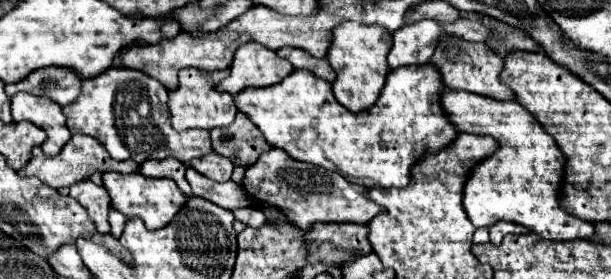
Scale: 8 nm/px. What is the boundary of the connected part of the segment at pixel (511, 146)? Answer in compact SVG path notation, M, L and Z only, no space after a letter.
M443 88L441 90L441 108L447 112L449 122L461 130L461 132L477 132L477 134L489 134L499 142L499 148L477 162L465 182L463 188L463 208L473 222L473 226L491 226L497 220L507 220L507 222L517 222L523 224L525 228L537 232L541 238L553 238L553 240L575 240L575 238L589 238L593 234L593 224L585 222L577 216L567 214L565 210L559 208L557 202L557 192L563 180L563 166L565 166L565 156L561 156L561 150L555 146L555 140L543 130L543 126L515 100L495 100L479 94L471 94L465 90L451 90Z

